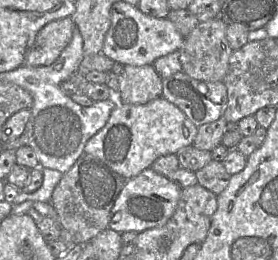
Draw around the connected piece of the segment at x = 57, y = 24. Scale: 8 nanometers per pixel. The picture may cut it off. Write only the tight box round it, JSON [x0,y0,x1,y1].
[24,17,75,66]

